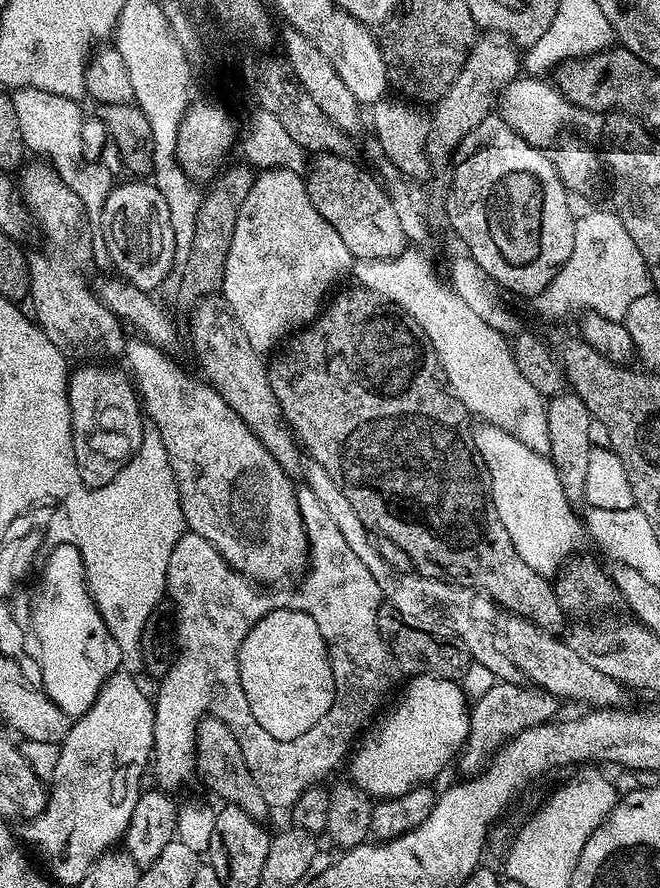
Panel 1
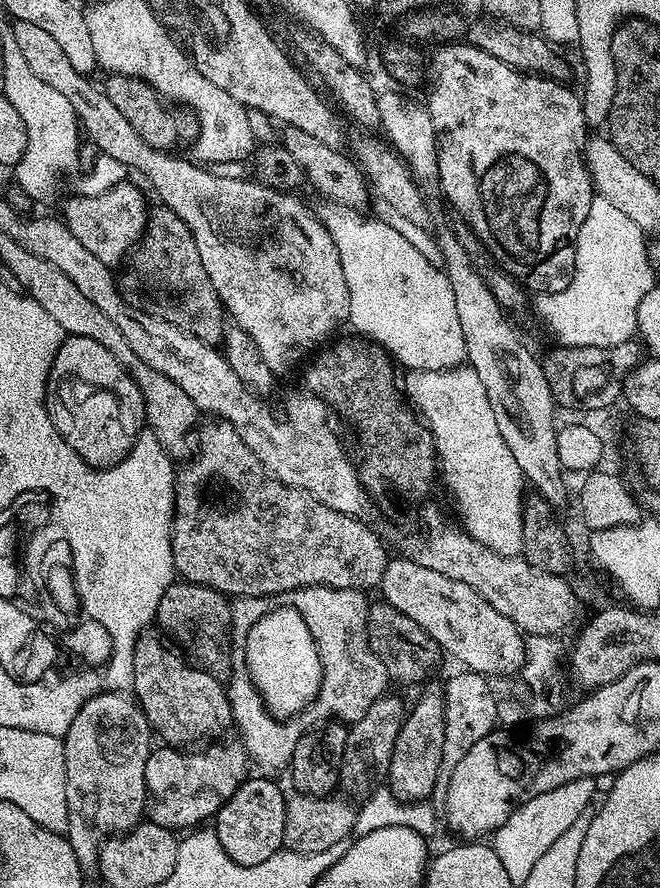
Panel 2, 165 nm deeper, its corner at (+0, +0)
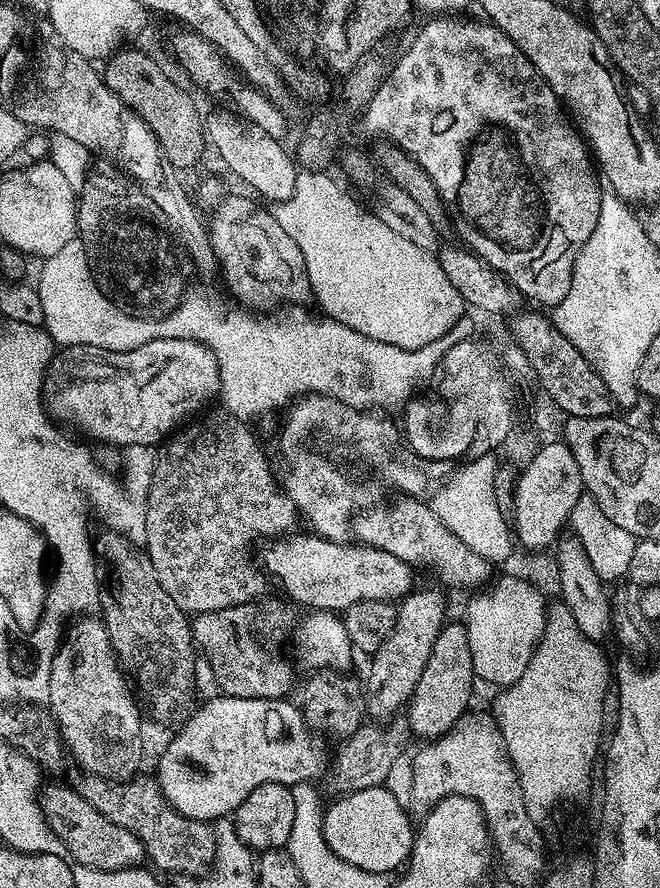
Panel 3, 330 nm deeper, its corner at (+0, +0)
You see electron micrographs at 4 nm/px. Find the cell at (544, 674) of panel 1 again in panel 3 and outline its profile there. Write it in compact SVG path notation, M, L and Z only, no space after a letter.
M285 534L265 543L268 545L261 550L259 560L263 571L284 587L283 595L293 605L305 604L308 610L340 614L345 608L354 606L354 602L399 602L413 591L413 565L402 562L402 558L394 558L394 554L386 554L386 550L361 546L356 542L335 544L333 540L315 534L296 535Z

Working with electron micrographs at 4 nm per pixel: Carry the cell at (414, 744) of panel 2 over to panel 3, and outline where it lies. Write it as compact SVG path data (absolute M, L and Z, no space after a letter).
M445 623L438 638L434 638L434 650L430 650L430 658L422 669L422 678L418 678L412 699L406 705L409 733L415 739L417 736L420 742L433 742L447 735L460 716L469 711L472 684L476 683L467 627L463 623Z

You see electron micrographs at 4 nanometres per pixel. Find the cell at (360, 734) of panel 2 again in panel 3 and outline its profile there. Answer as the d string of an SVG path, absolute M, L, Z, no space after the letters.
M424 588L413 590L399 601L396 608L396 621L390 630L390 634L382 642L382 646L378 646L376 652L371 653L370 660L372 665L368 668L368 684L364 688L364 706L369 717L375 718L377 721L384 722L389 718L395 717L396 712L405 707L408 701L412 699L414 694L414 686L418 682L418 678L422 678L422 669L426 666L426 661L430 658L430 650L434 650L434 638L438 638L440 629L446 623L444 617L444 596L439 592L441 589Z

